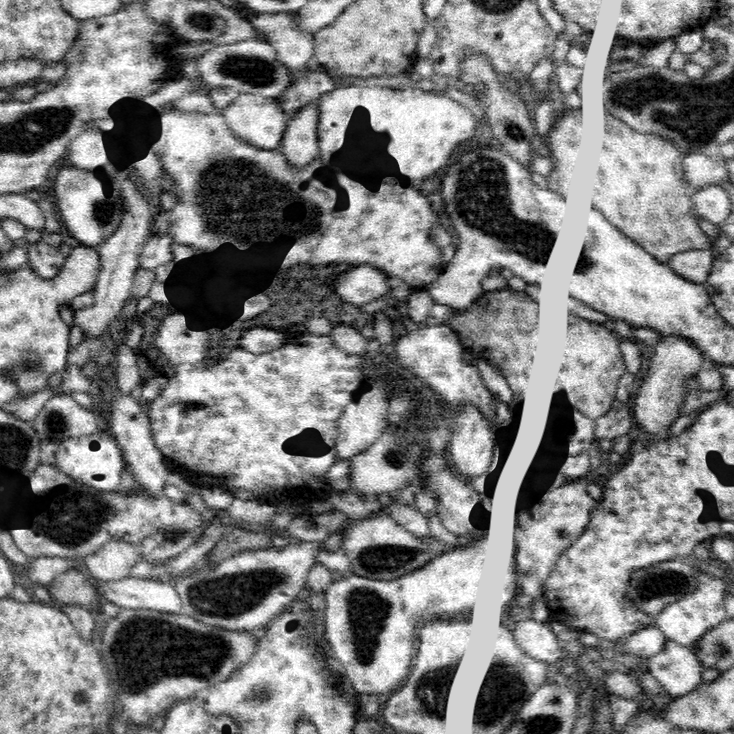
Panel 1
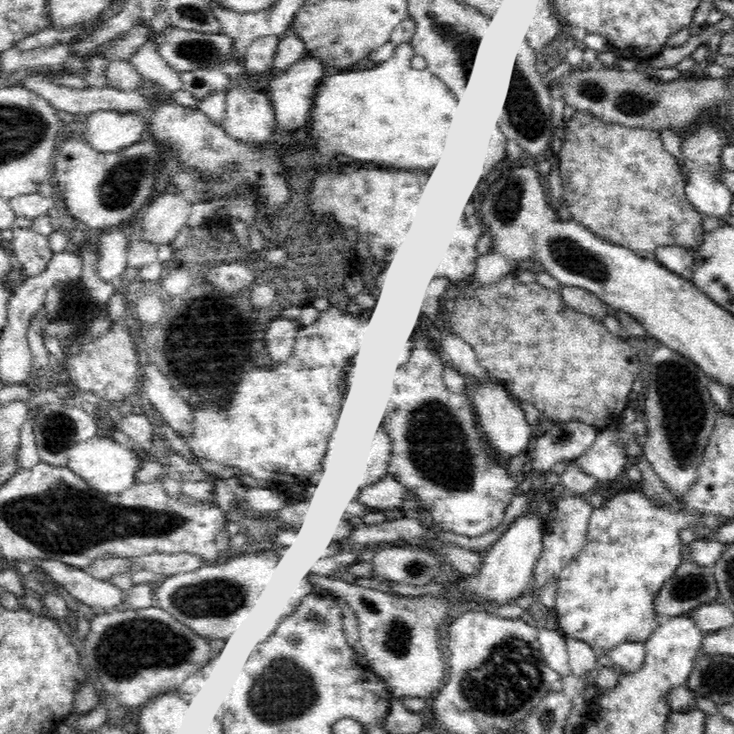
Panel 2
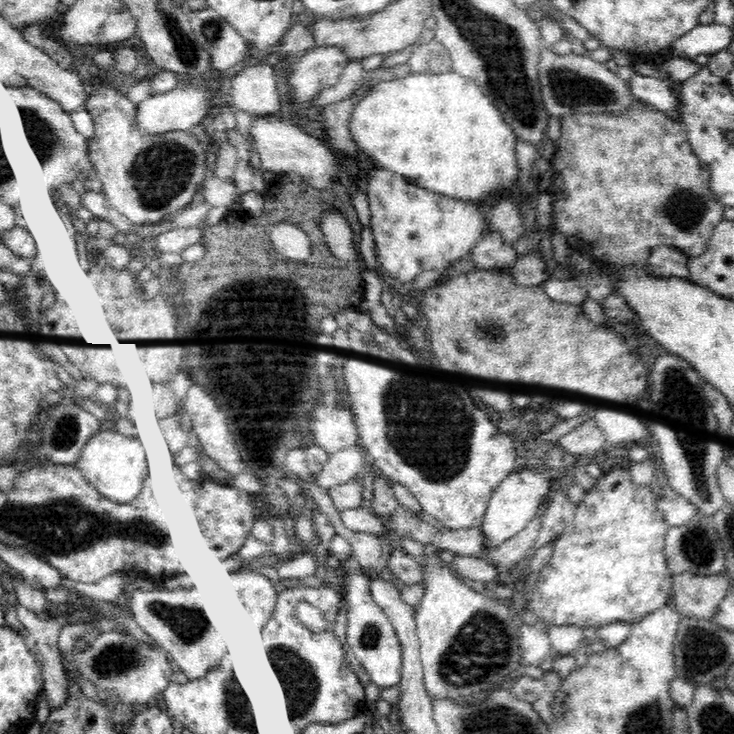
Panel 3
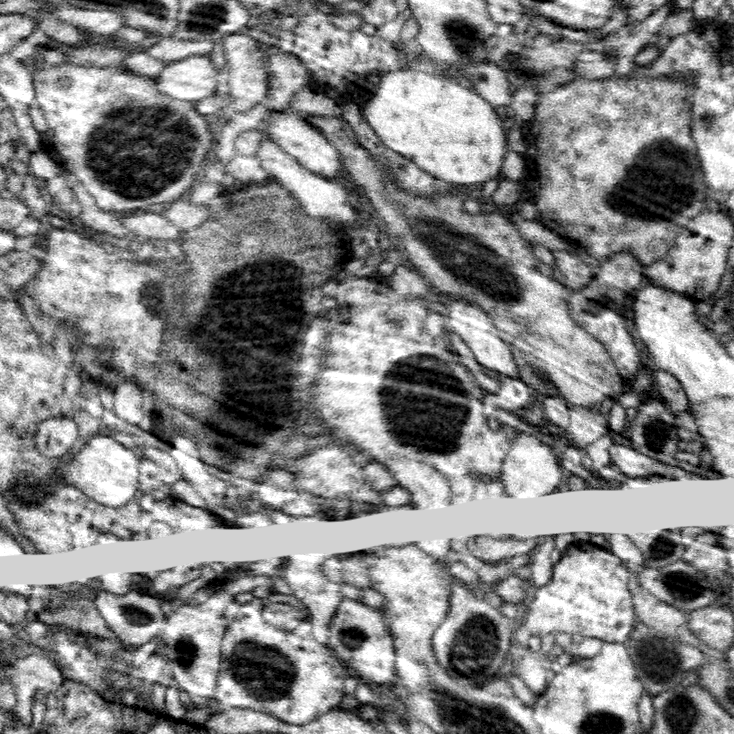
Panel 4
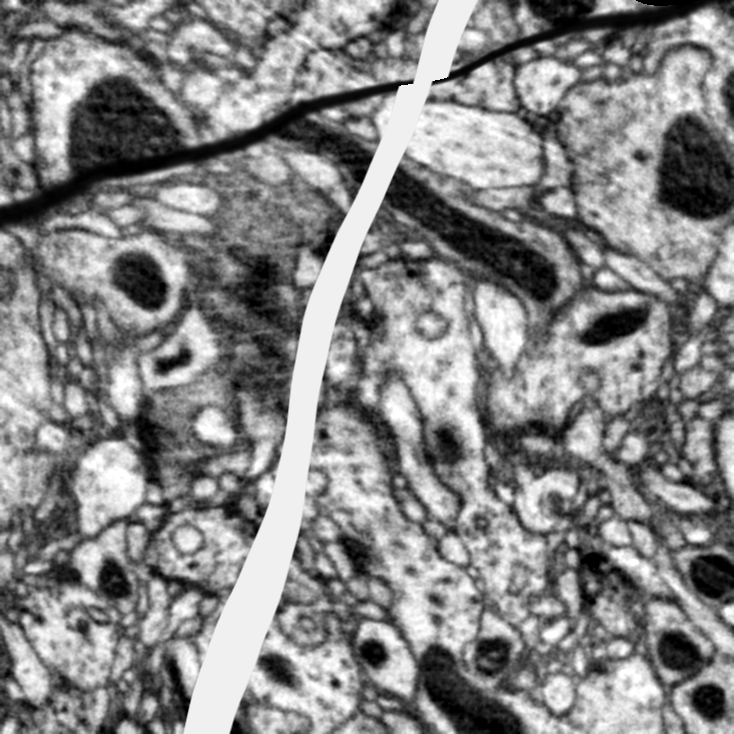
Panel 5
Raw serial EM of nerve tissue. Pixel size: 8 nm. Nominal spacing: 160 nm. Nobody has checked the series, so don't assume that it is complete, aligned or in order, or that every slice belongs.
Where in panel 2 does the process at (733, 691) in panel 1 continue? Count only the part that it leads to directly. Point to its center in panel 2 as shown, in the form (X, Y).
(686, 729)

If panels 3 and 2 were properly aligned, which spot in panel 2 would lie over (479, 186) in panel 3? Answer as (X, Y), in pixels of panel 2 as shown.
(488, 184)

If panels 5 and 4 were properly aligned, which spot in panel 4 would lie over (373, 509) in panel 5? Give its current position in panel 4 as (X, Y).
(337, 482)

